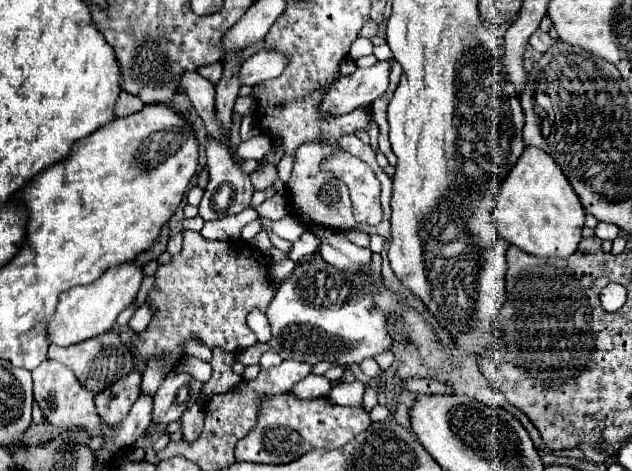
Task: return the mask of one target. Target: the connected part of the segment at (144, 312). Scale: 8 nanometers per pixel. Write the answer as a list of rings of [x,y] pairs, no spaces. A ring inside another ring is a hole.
[[[144,304],[144,306],[140,306],[140,308],[134,312],[128,325],[135,332],[142,332],[147,328],[146,324],[150,322],[150,316],[152,316],[152,312],[150,312],[150,308]]]

